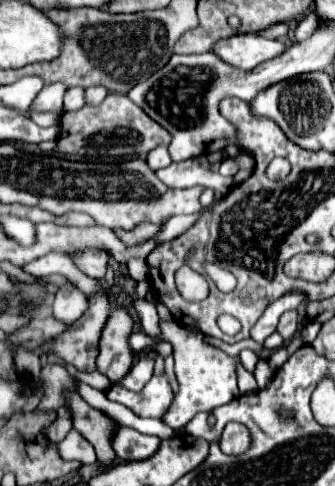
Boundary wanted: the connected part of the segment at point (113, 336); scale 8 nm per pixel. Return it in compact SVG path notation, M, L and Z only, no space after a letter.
M116 307L100 337L100 355L96 369L104 373L112 383L119 383L133 365L134 353L128 347L128 335L132 333L132 317L124 307Z

